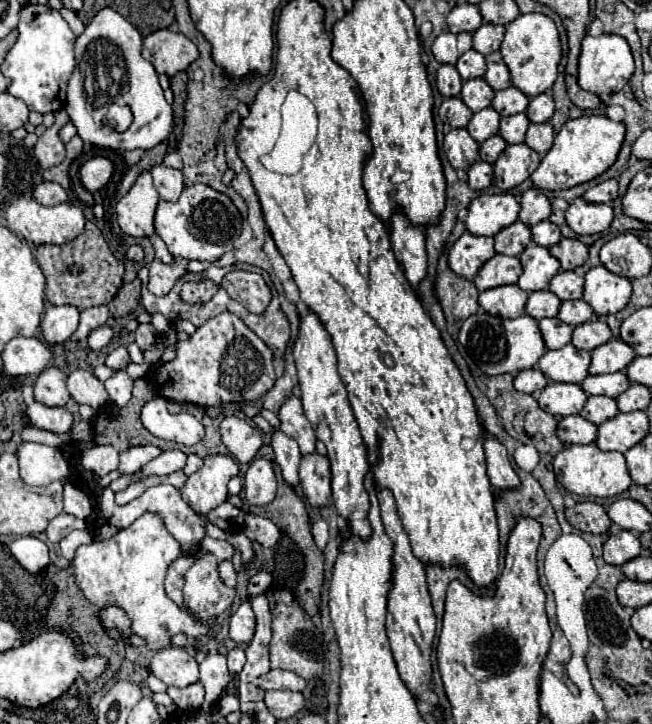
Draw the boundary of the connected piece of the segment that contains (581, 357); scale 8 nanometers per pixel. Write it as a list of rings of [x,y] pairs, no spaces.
[[[565,345],[563,349],[557,351],[547,351],[539,359],[539,369],[541,373],[557,383],[581,383],[589,373],[589,353],[575,349],[573,345]]]

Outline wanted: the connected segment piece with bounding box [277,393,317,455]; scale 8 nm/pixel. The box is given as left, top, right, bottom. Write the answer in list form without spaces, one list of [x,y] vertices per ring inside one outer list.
[[[291,393],[283,401],[277,417],[281,421],[279,429],[299,443],[299,449],[301,449],[303,455],[315,451],[315,441],[317,441],[315,431],[313,431],[311,423],[305,419],[305,413],[303,413],[303,407],[301,407],[301,399],[295,393]]]

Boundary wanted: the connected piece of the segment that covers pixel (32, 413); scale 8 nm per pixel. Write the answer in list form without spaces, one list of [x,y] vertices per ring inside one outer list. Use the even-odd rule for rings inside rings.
[[[33,385],[23,387],[23,399],[27,405],[27,417],[33,427],[51,431],[51,433],[67,433],[73,425],[73,413],[65,407],[47,407],[37,403],[33,397]]]

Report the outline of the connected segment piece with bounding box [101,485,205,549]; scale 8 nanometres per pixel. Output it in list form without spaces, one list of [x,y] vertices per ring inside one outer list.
[[[157,485],[157,487],[151,487],[147,489],[139,499],[131,501],[129,505],[125,507],[119,507],[115,503],[115,497],[107,497],[107,489],[103,491],[103,501],[101,501],[101,511],[105,515],[105,519],[119,527],[119,529],[125,529],[129,527],[137,517],[141,517],[143,513],[155,513],[167,527],[167,531],[183,545],[183,549],[187,549],[191,545],[191,541],[201,541],[205,537],[205,529],[203,529],[203,519],[181,499],[179,491],[173,487],[173,485]]]

